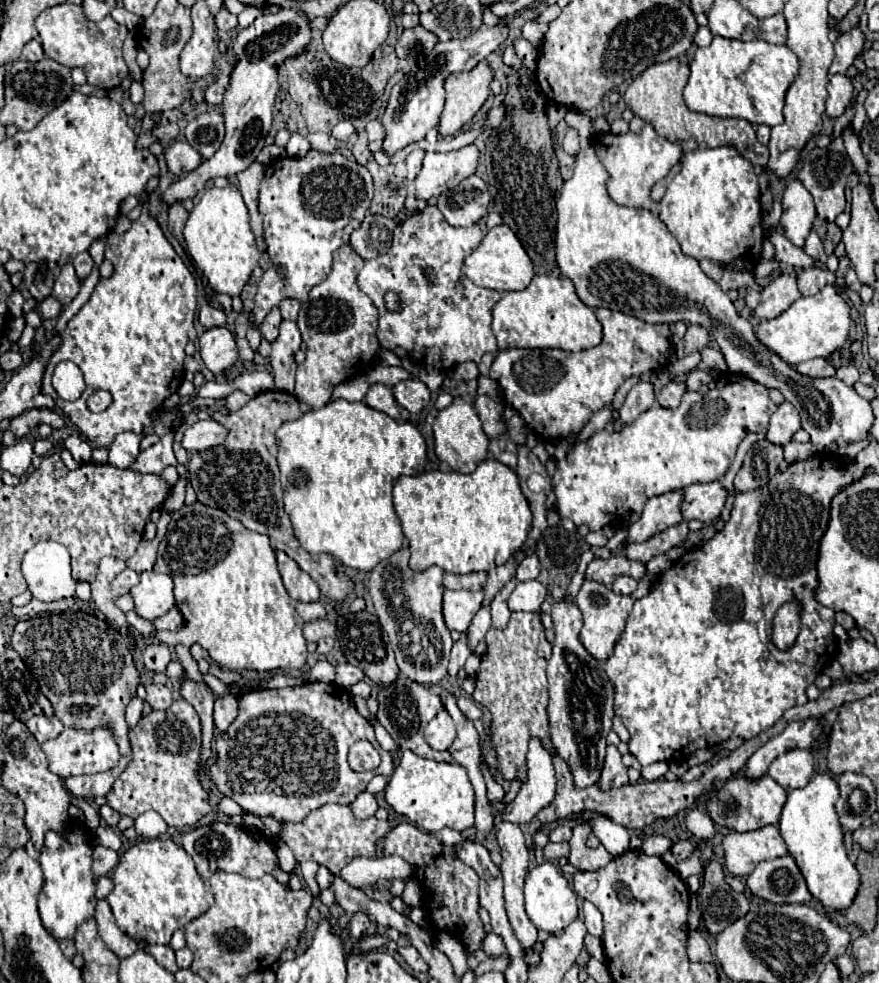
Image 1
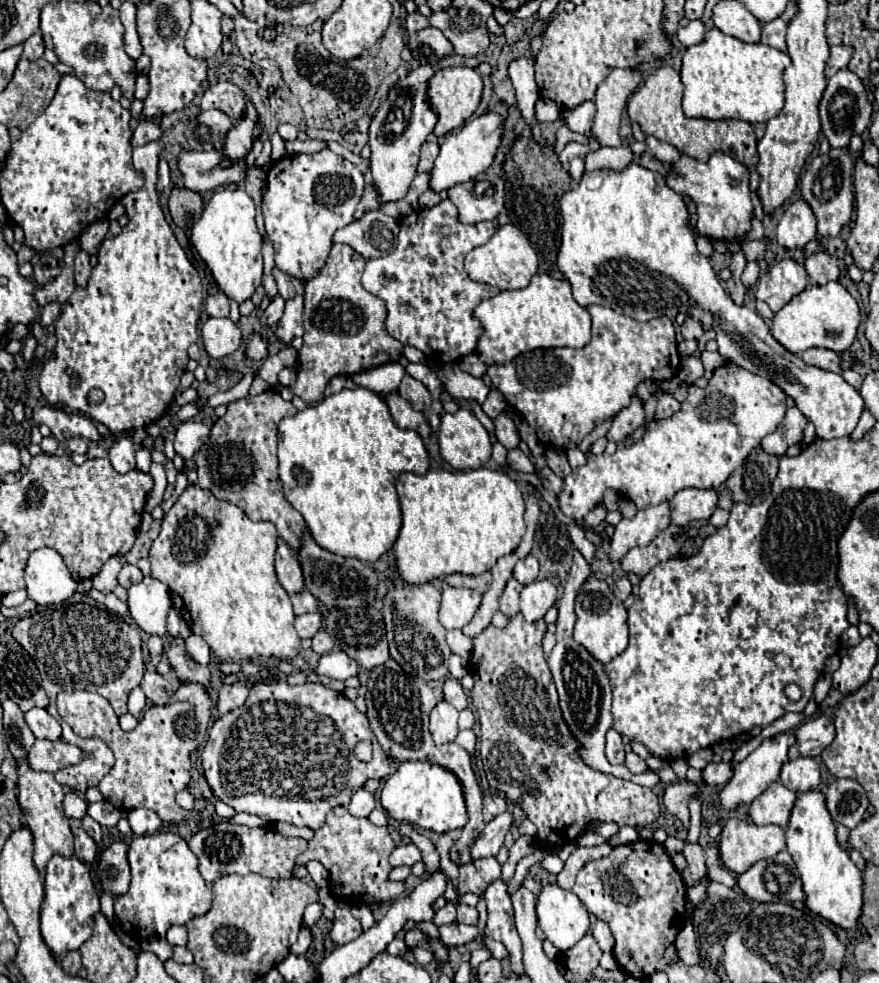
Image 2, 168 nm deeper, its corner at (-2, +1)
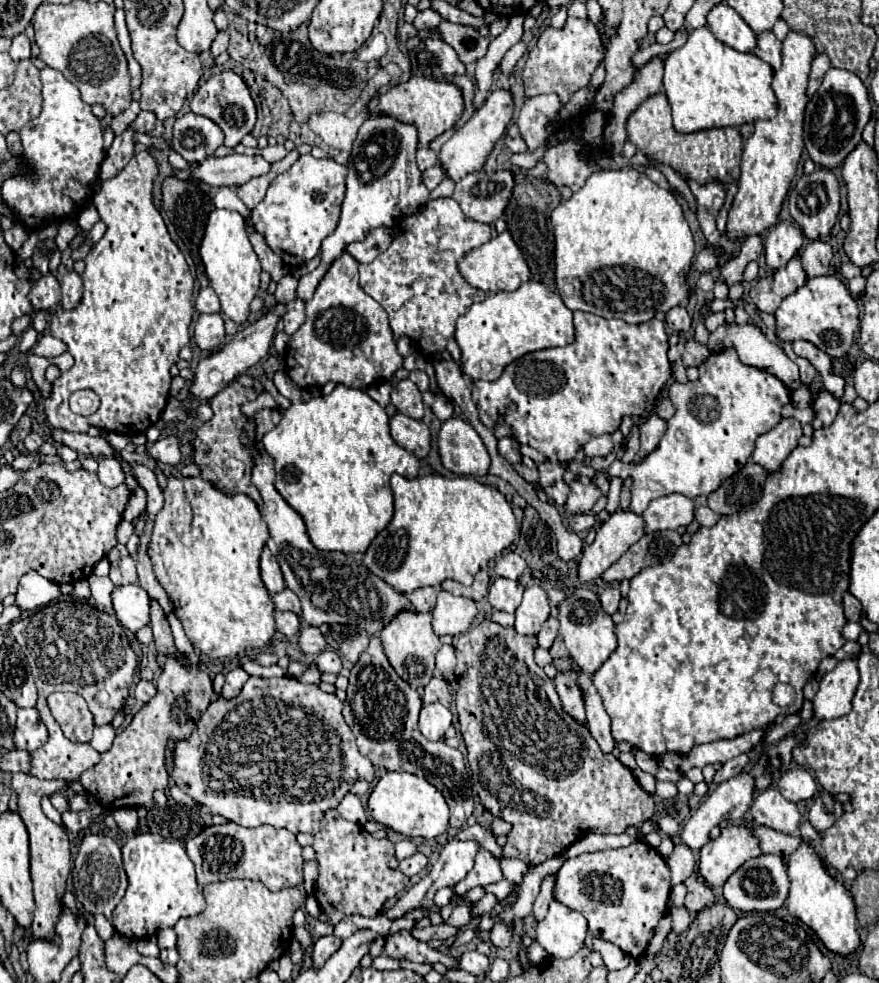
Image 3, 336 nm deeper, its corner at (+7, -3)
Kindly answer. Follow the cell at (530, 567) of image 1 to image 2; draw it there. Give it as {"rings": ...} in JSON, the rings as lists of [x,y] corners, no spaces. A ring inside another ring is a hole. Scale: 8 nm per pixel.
{"rings":[[[528,554],[526,558],[522,558],[522,560],[518,560],[516,562],[516,566],[514,566],[514,574],[512,574],[520,584],[530,584],[530,582],[534,582],[536,580],[536,576],[538,576],[538,560],[532,556],[532,554]]]}

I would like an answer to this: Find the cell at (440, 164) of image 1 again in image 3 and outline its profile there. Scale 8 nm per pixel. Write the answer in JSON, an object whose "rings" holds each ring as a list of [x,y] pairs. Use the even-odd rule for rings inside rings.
{"rings":[[[493,90],[487,96],[485,104],[475,110],[475,114],[471,116],[471,120],[465,126],[461,126],[459,130],[455,130],[455,134],[439,150],[437,158],[439,158],[441,168],[445,168],[445,176],[449,180],[457,182],[457,180],[465,178],[467,174],[483,170],[487,158],[493,152],[493,146],[503,136],[503,132],[505,132],[511,116],[513,116],[513,98],[511,98],[511,94],[507,90]]]}

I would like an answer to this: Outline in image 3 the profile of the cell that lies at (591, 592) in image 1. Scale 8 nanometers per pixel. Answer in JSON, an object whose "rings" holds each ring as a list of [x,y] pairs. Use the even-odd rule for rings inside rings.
{"rings":[[[575,590],[561,606],[559,606],[559,624],[561,624],[561,638],[565,642],[565,648],[569,656],[575,660],[575,664],[585,672],[593,674],[599,670],[599,666],[611,656],[611,652],[617,648],[617,636],[615,636],[615,624],[611,616],[603,610],[599,596],[591,590]]]}

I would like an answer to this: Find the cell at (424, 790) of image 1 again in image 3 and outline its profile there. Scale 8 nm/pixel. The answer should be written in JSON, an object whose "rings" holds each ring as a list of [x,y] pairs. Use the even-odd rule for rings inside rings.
{"rings":[[[385,772],[373,788],[367,806],[375,822],[385,824],[387,828],[401,832],[409,838],[421,836],[425,840],[431,840],[445,834],[449,826],[449,806],[441,792],[425,778],[409,772]]]}

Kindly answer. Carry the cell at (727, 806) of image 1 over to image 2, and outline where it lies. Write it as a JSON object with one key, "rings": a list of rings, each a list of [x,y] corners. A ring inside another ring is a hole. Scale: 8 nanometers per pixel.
{"rings":[[[774,782],[768,786],[766,792],[762,792],[762,796],[758,796],[750,804],[750,810],[748,810],[750,820],[758,826],[776,824],[786,828],[796,798],[798,798],[796,792],[790,792],[784,784]]]}

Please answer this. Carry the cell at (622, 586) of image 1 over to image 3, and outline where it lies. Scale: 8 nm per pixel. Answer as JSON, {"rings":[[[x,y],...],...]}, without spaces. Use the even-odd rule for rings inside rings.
{"rings":[[[607,586],[607,588],[601,592],[599,600],[601,600],[601,604],[603,604],[605,612],[607,612],[607,614],[613,614],[613,612],[617,610],[617,606],[619,606],[621,592],[619,592],[619,588],[617,588],[617,586]]]}

